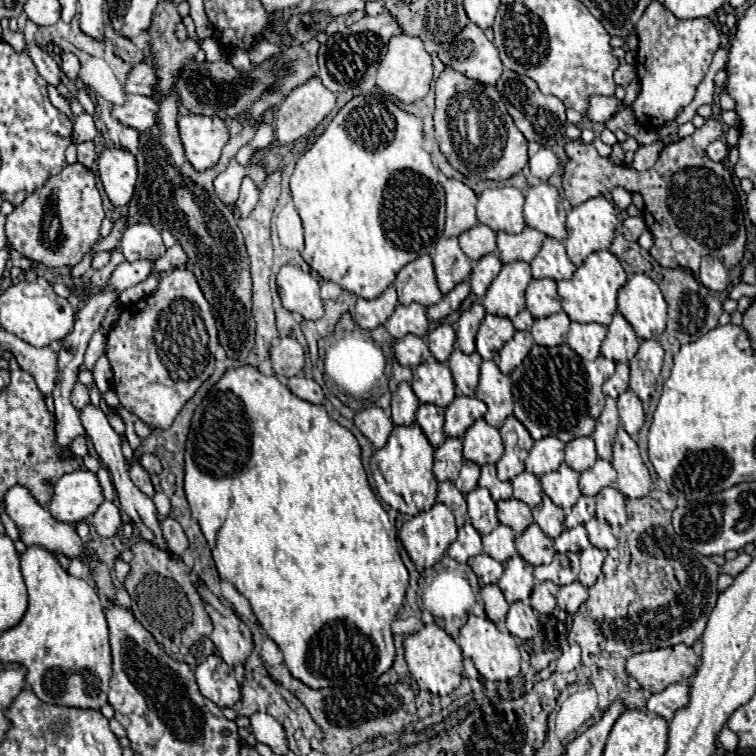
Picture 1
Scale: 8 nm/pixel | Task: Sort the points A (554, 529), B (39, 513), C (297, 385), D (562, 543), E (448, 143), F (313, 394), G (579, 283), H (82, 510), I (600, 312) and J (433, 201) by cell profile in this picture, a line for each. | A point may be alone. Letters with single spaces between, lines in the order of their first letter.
A
B
C F
D
E
G I
H
J

